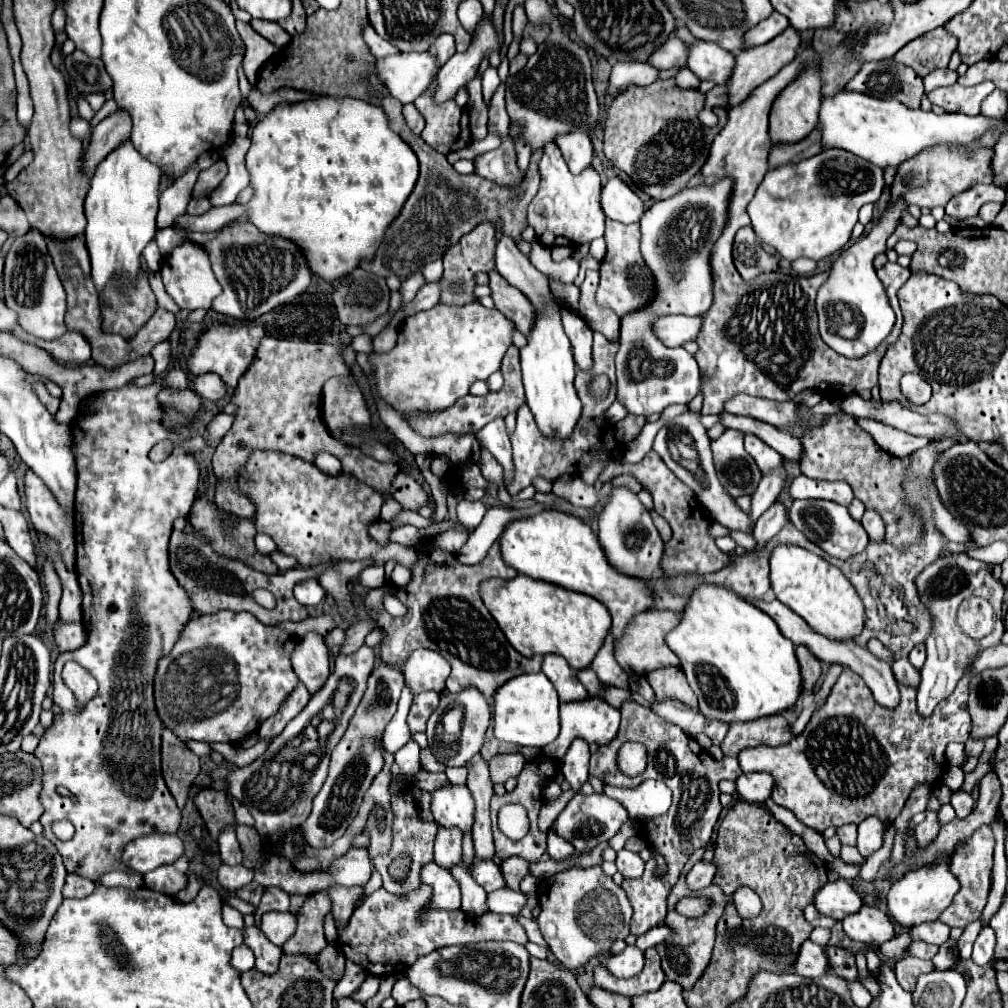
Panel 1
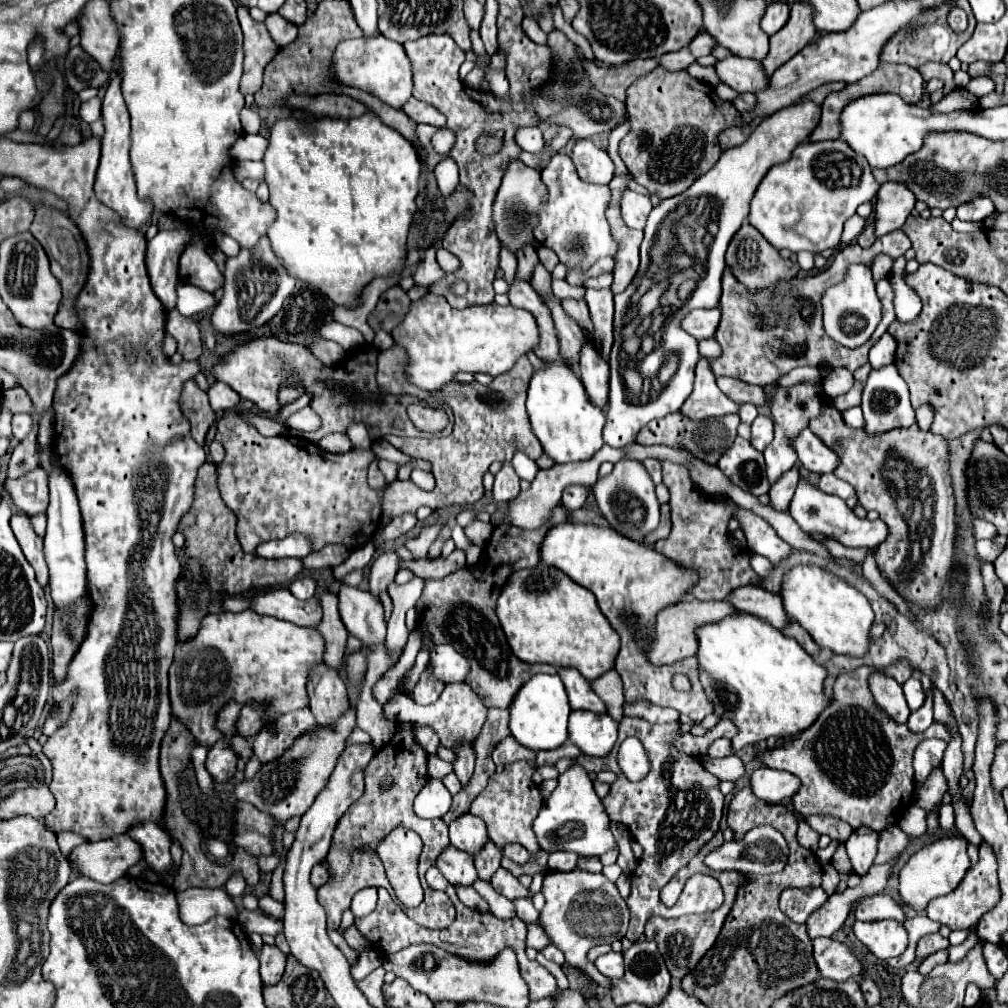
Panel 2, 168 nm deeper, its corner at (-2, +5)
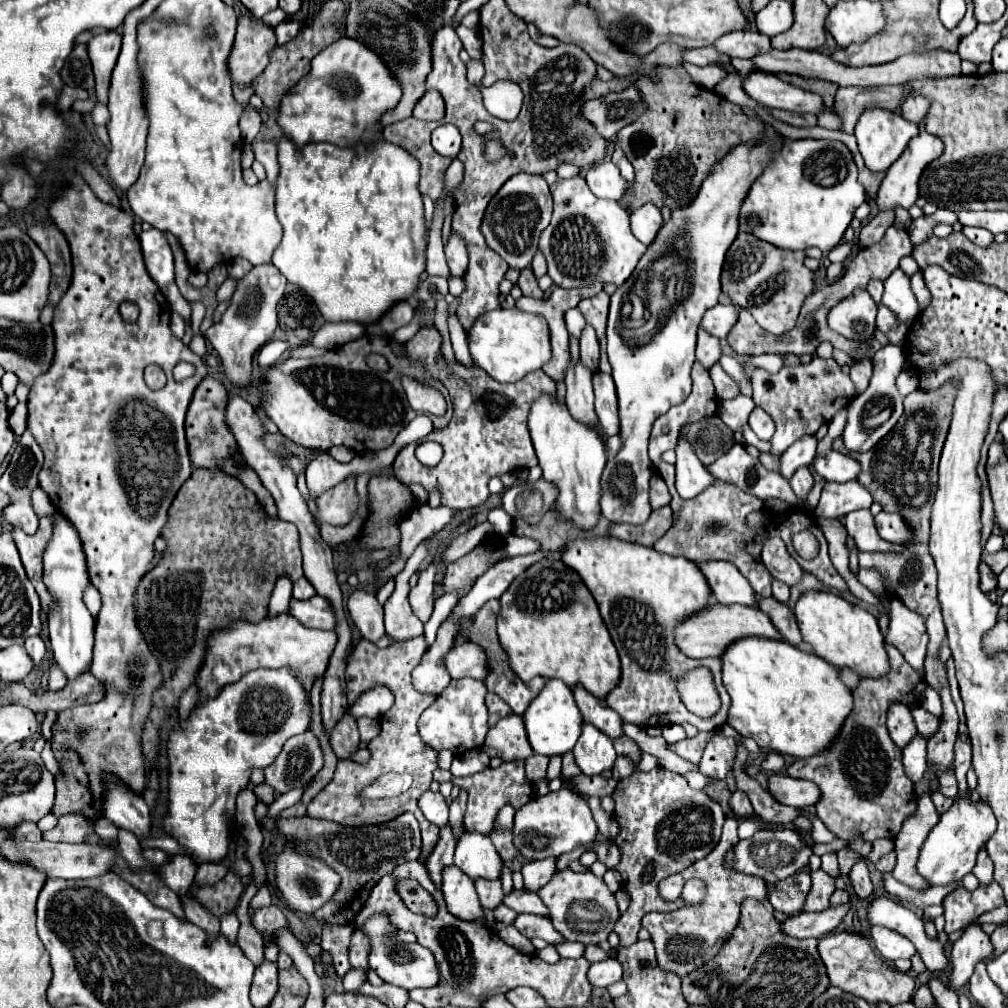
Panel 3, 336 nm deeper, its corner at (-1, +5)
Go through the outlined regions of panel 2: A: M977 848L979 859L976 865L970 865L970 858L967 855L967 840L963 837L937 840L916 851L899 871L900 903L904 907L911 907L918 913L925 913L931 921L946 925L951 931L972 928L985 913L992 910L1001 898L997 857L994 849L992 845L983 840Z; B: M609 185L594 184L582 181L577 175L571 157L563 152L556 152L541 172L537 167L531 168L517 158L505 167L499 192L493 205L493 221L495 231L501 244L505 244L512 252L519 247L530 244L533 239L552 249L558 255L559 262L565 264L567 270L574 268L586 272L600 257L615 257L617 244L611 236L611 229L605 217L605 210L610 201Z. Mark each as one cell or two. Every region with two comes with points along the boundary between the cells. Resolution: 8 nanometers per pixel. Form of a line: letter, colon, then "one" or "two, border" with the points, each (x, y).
A: two, border (971, 865), (960, 883), (947, 894), (934, 898), (927, 905), (925, 912)
B: two, border (541, 172), (546, 198), (536, 212), (536, 223), (531, 230), (533, 238)

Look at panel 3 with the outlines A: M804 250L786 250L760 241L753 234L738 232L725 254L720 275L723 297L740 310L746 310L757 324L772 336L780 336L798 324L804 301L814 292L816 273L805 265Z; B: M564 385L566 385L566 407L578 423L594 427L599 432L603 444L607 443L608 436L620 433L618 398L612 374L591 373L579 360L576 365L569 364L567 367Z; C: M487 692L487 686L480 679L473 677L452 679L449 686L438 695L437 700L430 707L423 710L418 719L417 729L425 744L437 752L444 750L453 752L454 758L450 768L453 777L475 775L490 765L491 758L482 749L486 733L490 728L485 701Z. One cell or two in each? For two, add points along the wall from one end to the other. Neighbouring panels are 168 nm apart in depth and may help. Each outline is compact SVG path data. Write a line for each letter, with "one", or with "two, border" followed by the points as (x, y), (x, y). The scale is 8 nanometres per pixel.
A: one
B: two, border (593, 373), (591, 383), (594, 396), (594, 410), (598, 423), (607, 436)
C: two, border (481, 748), (475, 748), (454, 756)

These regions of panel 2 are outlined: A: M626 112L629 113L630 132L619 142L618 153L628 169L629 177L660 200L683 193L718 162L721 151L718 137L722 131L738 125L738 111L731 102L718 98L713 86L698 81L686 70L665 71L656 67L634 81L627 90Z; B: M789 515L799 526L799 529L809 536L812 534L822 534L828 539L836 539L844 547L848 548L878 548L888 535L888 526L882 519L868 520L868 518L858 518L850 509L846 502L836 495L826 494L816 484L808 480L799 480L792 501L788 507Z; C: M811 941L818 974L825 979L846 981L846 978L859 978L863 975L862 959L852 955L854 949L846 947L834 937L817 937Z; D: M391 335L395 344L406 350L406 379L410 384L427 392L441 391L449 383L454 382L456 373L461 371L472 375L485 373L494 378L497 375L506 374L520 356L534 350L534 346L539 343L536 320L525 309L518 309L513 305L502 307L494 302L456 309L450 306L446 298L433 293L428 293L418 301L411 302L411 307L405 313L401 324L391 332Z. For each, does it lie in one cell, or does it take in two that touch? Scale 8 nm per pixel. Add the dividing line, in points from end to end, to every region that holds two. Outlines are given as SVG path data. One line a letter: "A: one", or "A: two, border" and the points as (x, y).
A: one
B: one
C: one
D: one

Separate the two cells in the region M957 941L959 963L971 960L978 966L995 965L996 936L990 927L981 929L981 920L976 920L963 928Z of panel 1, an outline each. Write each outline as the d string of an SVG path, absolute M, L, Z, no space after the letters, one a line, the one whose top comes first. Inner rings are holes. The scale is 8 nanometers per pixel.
M980 919L968 924L965 928L963 928L964 931L957 941L957 947L959 950L959 963L963 964L971 959L973 944L980 933L980 929Z
M990 927L980 929L980 933L973 944L973 952L971 954L971 962L978 966L995 965L996 936Z

